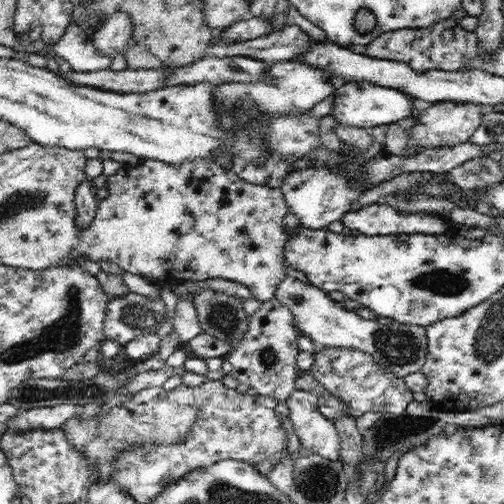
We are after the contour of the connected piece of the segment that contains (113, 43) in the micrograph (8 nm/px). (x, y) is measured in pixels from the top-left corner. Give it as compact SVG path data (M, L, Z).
M124 10L108 14L101 26L91 33L97 52L110 56L121 53L134 34L134 22L132 14Z

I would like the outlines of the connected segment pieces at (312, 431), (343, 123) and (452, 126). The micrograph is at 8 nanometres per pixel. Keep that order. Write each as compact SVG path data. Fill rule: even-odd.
M297 389L288 400L289 416L301 443L320 453L320 455L335 461L339 458L342 448L340 435L338 434L338 429L336 429L335 421L325 418L322 412L318 410L316 405L318 400L318 393Z
M350 80L332 98L330 116L342 128L364 128L370 131L374 126L389 125L411 116L412 105L406 93L399 89L376 85L370 80Z
M439 100L435 103L424 105L421 108L420 120L415 124L412 132L412 142L425 148L454 146L466 143L467 140L483 124L484 112L482 104L462 101Z

